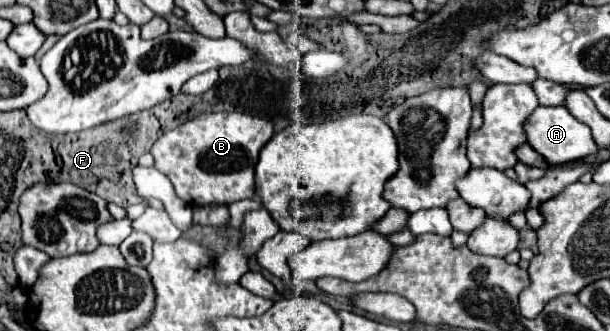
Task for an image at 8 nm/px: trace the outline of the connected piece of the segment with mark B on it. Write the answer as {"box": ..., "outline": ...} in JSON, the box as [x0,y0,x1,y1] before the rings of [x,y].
{"box":[152,114,274,204],"outline":[[[200,114],[166,132],[152,146],[154,168],[168,176],[178,198],[186,204],[232,204],[254,196],[254,168],[262,146],[274,136],[270,120],[240,114]]]}

